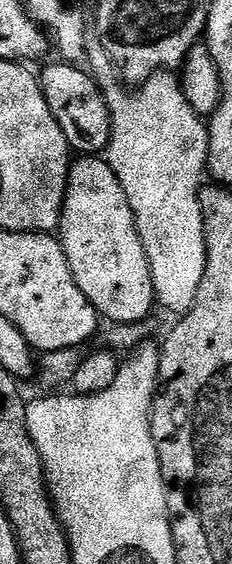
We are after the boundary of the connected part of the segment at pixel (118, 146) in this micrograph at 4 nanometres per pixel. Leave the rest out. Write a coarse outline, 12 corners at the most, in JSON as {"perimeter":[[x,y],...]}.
{"perimeter":[[98,38],[105,157],[156,303],[195,307],[207,241],[208,123],[159,70],[131,89]]}

